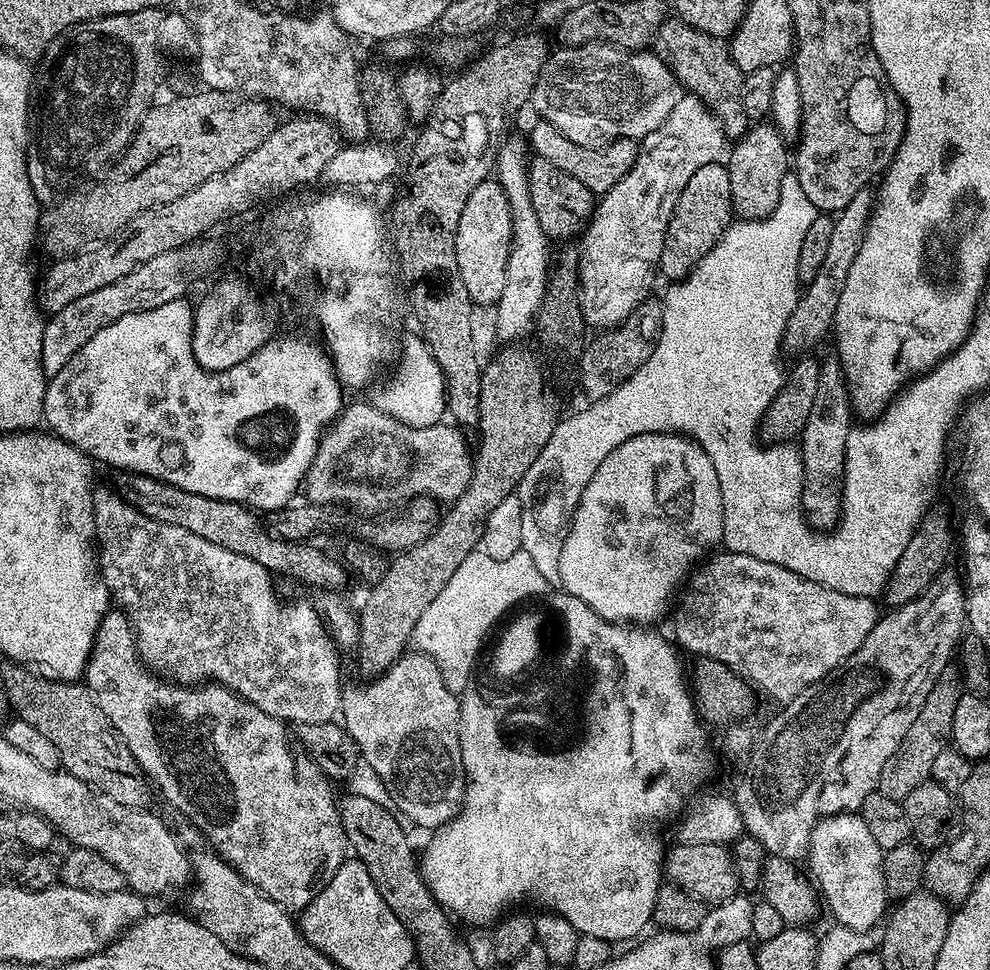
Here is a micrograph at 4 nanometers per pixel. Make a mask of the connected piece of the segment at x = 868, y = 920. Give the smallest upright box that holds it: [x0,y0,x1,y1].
[806,812,890,932]

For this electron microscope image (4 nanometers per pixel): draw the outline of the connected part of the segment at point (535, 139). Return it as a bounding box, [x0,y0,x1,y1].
[526,118,638,194]

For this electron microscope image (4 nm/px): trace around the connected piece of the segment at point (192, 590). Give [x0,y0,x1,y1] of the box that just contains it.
[92,487,342,725]

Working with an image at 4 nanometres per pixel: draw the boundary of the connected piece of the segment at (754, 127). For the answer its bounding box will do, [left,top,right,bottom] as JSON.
[726,122,790,220]

